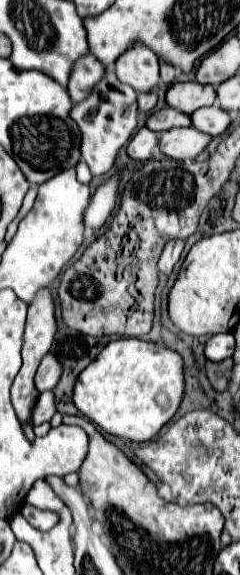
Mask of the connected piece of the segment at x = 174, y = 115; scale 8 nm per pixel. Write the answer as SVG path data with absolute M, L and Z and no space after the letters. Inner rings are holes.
M162 107L158 111L154 111L148 119L146 119L146 127L154 133L166 131L166 129L174 129L174 127L190 127L190 115L184 115L176 109L170 107Z

